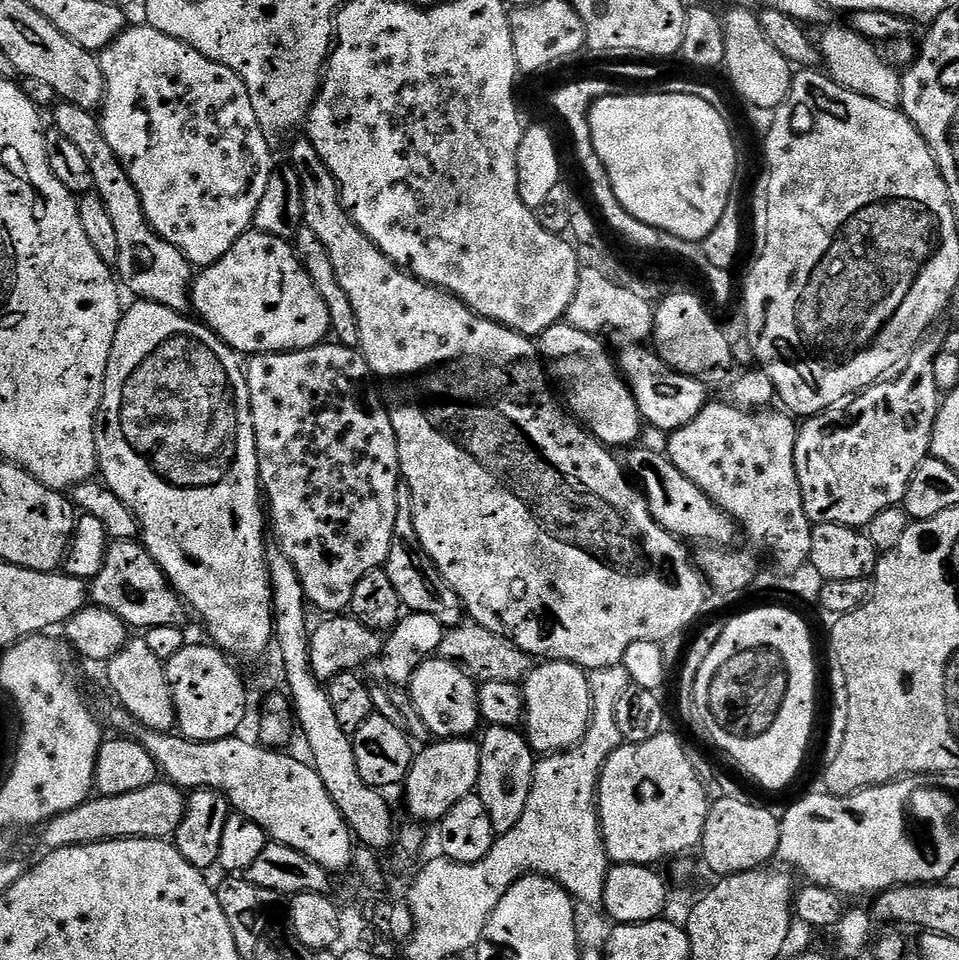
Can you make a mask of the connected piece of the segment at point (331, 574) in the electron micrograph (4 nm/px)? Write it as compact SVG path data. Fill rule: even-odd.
M339 342L316 344L312 348L297 348L295 352L261 352L253 355L248 364L248 404L252 407L250 432L256 446L256 467L260 473L260 487L266 497L266 512L270 517L270 532L276 535L275 547L290 562L298 574L309 605L321 608L324 614L340 614L352 603L352 591L368 572L387 565L392 536L396 532L398 511L396 495L402 492L400 460L396 456L396 436L392 432L392 417L374 383L366 358L356 348L347 348Z

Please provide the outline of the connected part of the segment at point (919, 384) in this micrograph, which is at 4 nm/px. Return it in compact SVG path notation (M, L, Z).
M915 348L895 365L895 374L857 392L843 406L809 416L799 425L794 466L802 506L813 525L841 524L863 529L882 510L897 507L903 501L914 470L929 459L932 426L940 409L941 397L934 382L933 349Z

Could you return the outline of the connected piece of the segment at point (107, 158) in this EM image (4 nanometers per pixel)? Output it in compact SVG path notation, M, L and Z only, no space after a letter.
M57 103L52 112L55 131L67 138L86 158L90 166L92 187L95 195L102 198L107 213L110 214L110 226L114 226L114 238L118 242L118 254L114 261L114 272L119 283L133 292L133 297L149 300L155 304L165 304L175 312L184 314L190 308L190 285L194 280L193 265L170 242L166 242L148 225L148 220L141 210L140 199L134 190L128 169L110 150L106 138L100 130L97 117L89 109L69 104Z

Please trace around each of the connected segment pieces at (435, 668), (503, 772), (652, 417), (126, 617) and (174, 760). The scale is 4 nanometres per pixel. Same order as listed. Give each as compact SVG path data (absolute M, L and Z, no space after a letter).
M441 658L423 660L410 681L410 697L422 722L429 728L431 735L436 738L468 738L473 735L476 727L481 727L480 711L476 705L477 681L454 661Z
M489 725L483 732L482 738L479 737L478 740L479 770L476 792L482 798L482 806L486 806L493 833L503 834L513 828L522 816L532 785L532 771L536 768L537 757L527 739L516 728Z
M640 342L625 343L618 355L618 367L632 391L640 419L645 425L653 424L663 434L677 432L686 426L709 403L708 388L703 379L688 376L677 368L672 368L663 358L656 355L651 347Z
M112 540L109 543L104 551L104 561L90 581L90 600L95 607L118 614L132 630L166 626L179 621L179 616L186 612L168 579L150 558L143 543L136 540Z
M140 728L138 732L138 741L145 750L150 754L150 758L156 763L159 775L163 777L169 784L173 784L175 788L181 790L195 789L212 789L216 793L222 793L223 799L230 805L233 813L250 818L250 822L254 822L258 826L262 826L262 830L267 834L269 841L281 844L282 846L290 846L294 850L298 850L302 854L306 854L306 858L310 858L310 862L318 862L318 866L322 866L330 874L337 874L343 868L347 869L352 863L352 849L354 847L354 837L352 831L348 829L348 824L342 818L342 814L338 810L338 806L334 806L334 798L330 798L330 794L326 794L326 786L322 786L322 778L318 778L316 769L311 763L299 760L296 756L287 756L284 750L273 750L268 746L261 746L259 743L251 744L248 740L240 740L239 735L228 736L225 740L215 740L214 742L198 742L197 740L187 740L185 736L179 734L169 734L166 732L155 732L149 728Z

